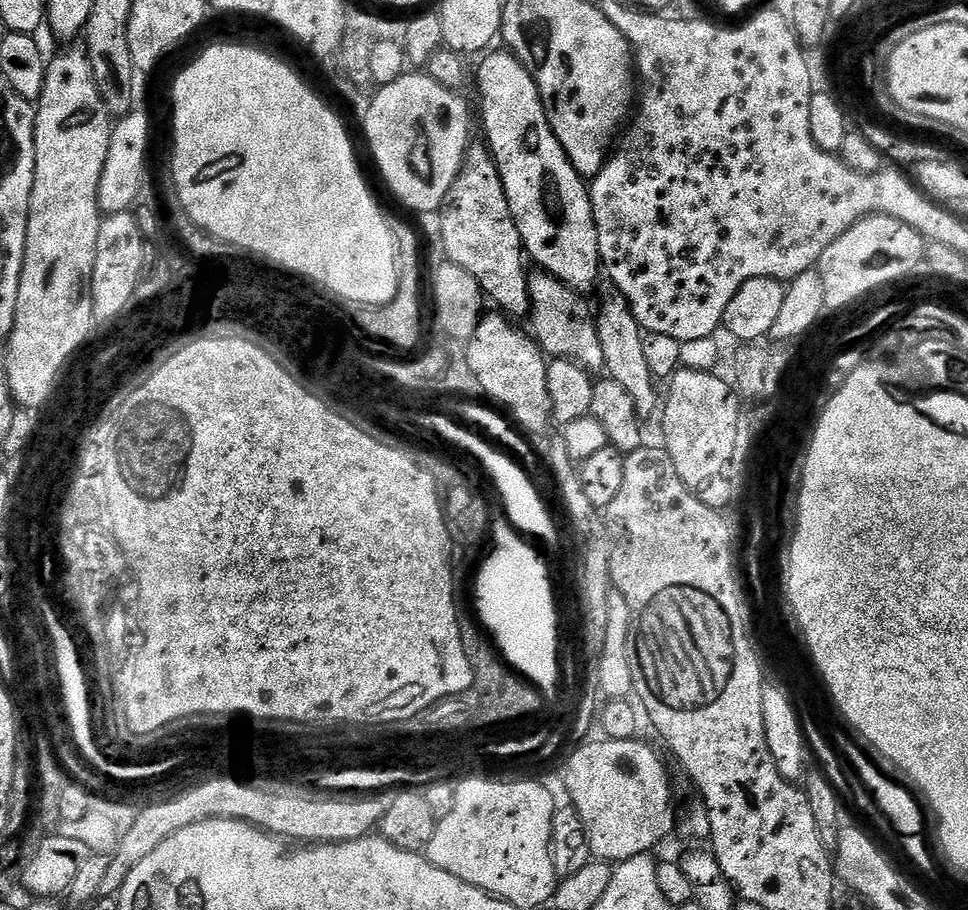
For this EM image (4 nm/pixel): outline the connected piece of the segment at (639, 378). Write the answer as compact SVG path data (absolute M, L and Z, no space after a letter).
M611 282L599 285L600 301L594 307L598 342L602 342L602 358L607 375L614 382L620 383L634 398L634 406L641 418L648 418L652 411L657 411L656 384L657 377L650 374L650 366L646 366L646 350L644 349L644 336L640 323L634 318L630 310L630 302Z

